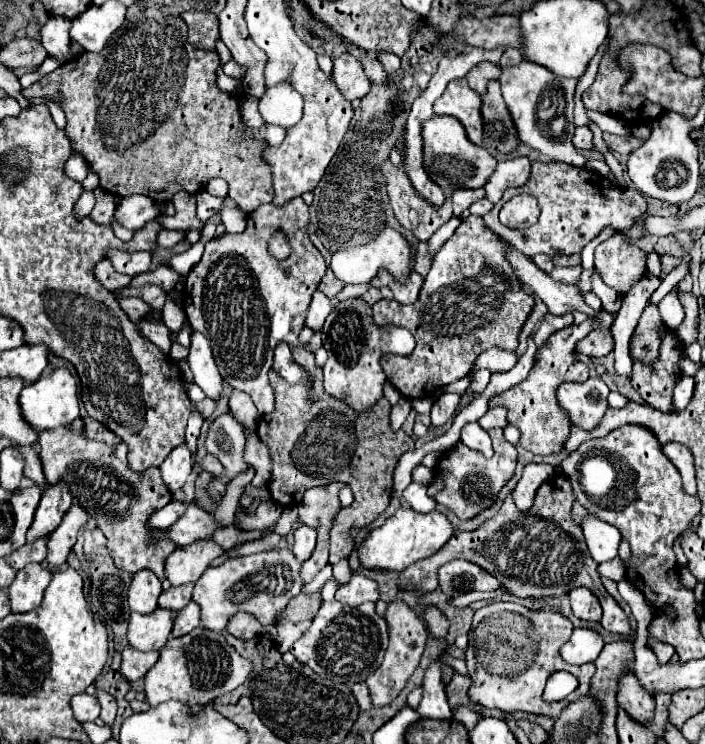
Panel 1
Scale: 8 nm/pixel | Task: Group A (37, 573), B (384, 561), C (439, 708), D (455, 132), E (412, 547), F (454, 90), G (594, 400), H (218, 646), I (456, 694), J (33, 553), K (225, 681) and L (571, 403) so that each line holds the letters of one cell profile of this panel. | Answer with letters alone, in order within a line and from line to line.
A
B E
C
D
F
G L
H K
I
J

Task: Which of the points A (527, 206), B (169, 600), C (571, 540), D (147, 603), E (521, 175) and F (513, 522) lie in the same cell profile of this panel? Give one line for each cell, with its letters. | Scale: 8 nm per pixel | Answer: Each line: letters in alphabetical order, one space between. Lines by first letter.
A
B
C F
D
E

